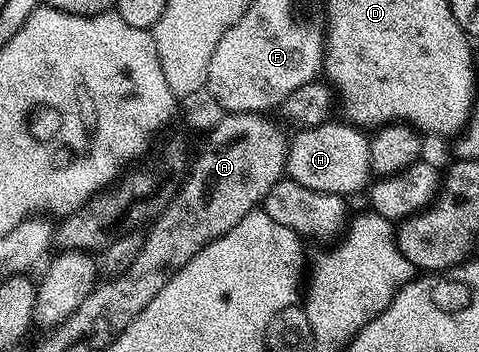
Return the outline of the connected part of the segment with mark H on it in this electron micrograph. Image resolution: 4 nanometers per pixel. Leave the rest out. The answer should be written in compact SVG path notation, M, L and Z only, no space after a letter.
M327 122L317 124L311 128L299 127L298 133L289 137L290 149L286 159L285 175L289 179L300 182L300 186L308 186L308 190L320 190L324 194L336 194L343 198L350 198L353 192L358 192L371 183L372 173L370 171L370 136L361 127L353 123L334 124Z

